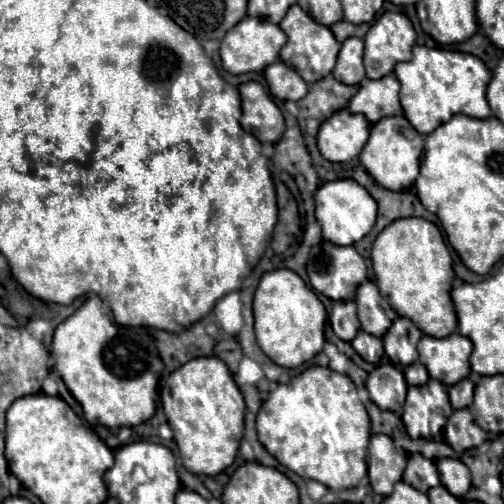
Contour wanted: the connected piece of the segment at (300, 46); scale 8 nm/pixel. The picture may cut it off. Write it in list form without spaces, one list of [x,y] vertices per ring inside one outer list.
[[[294,4],[286,12],[286,16],[280,22],[280,28],[288,36],[288,42],[280,52],[280,58],[282,58],[284,64],[292,66],[306,82],[322,80],[324,76],[328,76],[332,72],[332,68],[336,64],[336,56],[340,52],[340,42],[334,38],[330,28],[314,22],[298,4]]]

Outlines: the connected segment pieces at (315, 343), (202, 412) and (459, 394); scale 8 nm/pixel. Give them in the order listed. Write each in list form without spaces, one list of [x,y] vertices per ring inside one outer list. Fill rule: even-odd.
[[[282,268],[262,276],[254,294],[254,330],[258,346],[274,364],[296,368],[322,352],[324,322],[324,304],[296,272]]]
[[[194,358],[174,370],[161,389],[161,401],[188,472],[216,476],[234,462],[244,432],[246,404],[220,358]]]
[[[460,380],[458,384],[450,386],[448,388],[448,394],[450,394],[450,404],[454,410],[462,410],[462,408],[468,408],[472,404],[472,394],[474,394],[474,384],[472,380]]]

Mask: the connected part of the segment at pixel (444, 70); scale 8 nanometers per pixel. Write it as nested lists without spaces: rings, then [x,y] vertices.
[[[416,44],[412,60],[398,64],[398,68],[394,68],[394,74],[402,84],[400,104],[404,116],[420,134],[434,132],[434,128],[450,120],[454,114],[466,114],[470,118],[490,118],[492,114],[486,102],[490,70],[480,58],[472,54]]]

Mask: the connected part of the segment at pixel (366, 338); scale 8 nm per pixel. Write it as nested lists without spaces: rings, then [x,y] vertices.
[[[358,332],[358,336],[352,340],[354,350],[370,364],[380,364],[384,358],[384,346],[378,336],[370,336],[368,332]]]

